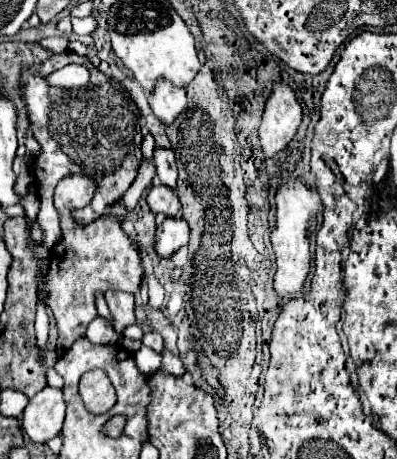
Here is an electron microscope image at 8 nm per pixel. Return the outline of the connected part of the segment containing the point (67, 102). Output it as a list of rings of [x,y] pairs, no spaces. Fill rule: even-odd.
[[[70,50],[54,54],[52,58],[40,64],[22,68],[20,90],[22,90],[24,106],[28,110],[32,134],[40,144],[40,152],[32,160],[32,174],[36,178],[36,192],[42,204],[38,214],[38,224],[44,232],[42,246],[50,250],[56,242],[60,242],[62,236],[60,216],[52,204],[52,196],[56,184],[66,174],[80,172],[90,176],[98,184],[96,196],[90,202],[90,206],[74,212],[74,220],[78,224],[94,222],[96,218],[100,218],[106,212],[106,208],[118,202],[122,194],[130,188],[142,162],[140,112],[136,104],[130,100],[128,92],[116,80],[106,78],[98,68],[90,64],[86,56],[80,56]],[[66,64],[84,64],[90,70],[90,82],[86,88],[82,86],[82,88],[66,90],[66,88],[50,86],[46,82],[52,70],[60,70]]]

